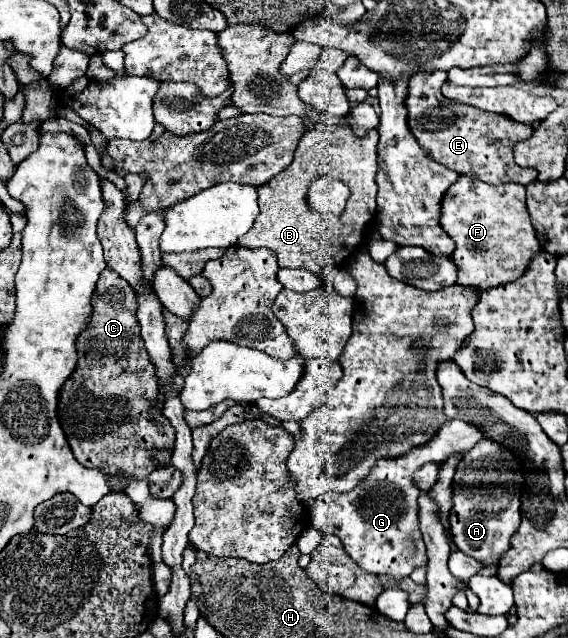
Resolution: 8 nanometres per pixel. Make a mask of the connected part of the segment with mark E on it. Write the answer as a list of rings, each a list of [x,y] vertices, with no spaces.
[[[435,71],[433,75],[413,75],[409,81],[409,97],[405,103],[409,109],[409,127],[419,145],[451,171],[459,175],[475,175],[483,183],[497,185],[515,181],[529,185],[537,179],[537,169],[521,167],[513,159],[513,147],[519,141],[529,139],[529,135],[533,135],[533,127],[507,119],[507,115],[495,115],[481,111],[479,107],[445,99],[445,95],[441,95],[441,83],[445,81],[445,71]]]

